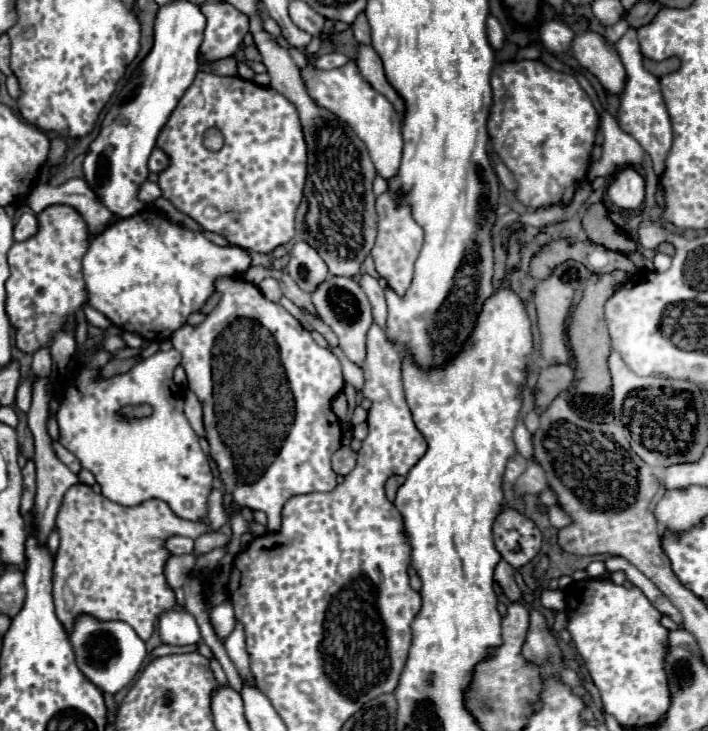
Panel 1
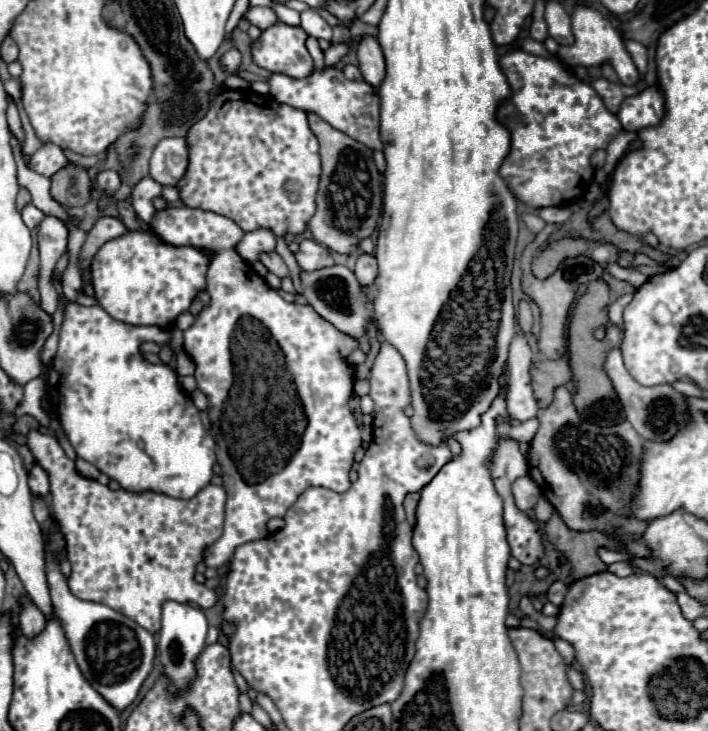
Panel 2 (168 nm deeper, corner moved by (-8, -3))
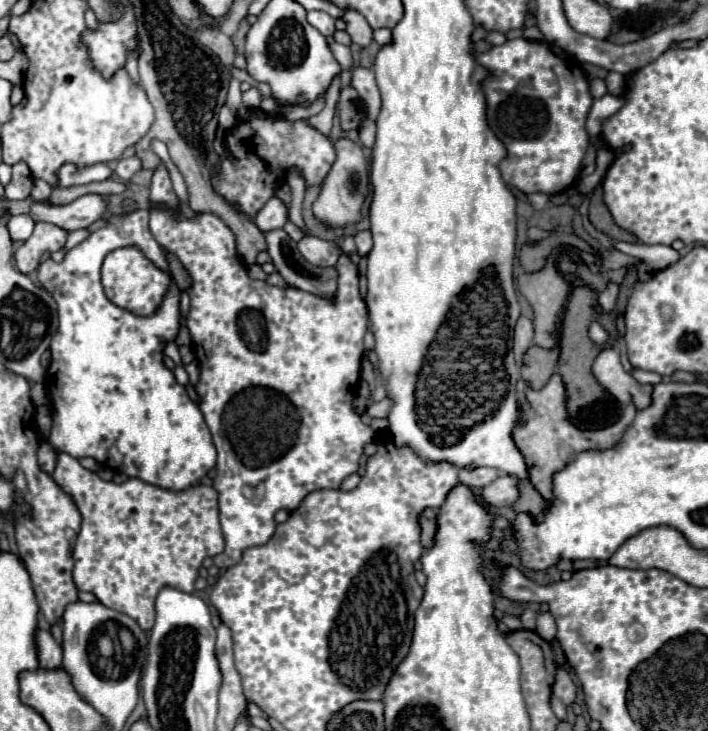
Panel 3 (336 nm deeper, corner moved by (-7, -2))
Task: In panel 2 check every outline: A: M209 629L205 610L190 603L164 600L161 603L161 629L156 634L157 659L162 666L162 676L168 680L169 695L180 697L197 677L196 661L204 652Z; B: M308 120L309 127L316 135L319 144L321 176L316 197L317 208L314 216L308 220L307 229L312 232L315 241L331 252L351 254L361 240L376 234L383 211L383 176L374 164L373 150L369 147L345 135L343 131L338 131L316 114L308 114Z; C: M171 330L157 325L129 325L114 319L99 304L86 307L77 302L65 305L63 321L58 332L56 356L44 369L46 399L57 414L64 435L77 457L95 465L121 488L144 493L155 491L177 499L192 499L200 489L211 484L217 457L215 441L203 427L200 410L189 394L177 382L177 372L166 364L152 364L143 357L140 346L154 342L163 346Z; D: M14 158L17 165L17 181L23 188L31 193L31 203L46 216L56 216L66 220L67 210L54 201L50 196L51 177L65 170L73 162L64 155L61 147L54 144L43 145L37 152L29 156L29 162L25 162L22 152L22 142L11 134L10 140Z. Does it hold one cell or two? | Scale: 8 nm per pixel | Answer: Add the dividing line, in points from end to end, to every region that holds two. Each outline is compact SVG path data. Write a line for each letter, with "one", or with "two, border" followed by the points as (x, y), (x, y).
A: one
B: one
C: one
D: two, border (28, 163), (35, 172), (42, 174), (50, 180)

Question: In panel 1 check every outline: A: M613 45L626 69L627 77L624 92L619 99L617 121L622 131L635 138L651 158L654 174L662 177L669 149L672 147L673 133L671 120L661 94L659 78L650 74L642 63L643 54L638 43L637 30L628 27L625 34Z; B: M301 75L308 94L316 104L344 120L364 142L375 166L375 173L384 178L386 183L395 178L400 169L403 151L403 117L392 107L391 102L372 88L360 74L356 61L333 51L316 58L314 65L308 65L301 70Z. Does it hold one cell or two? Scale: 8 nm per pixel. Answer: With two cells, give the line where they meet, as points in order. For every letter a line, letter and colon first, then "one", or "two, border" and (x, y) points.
A: one
B: two, border (348, 61), (338, 67), (326, 70), (317, 69), (314, 65)

